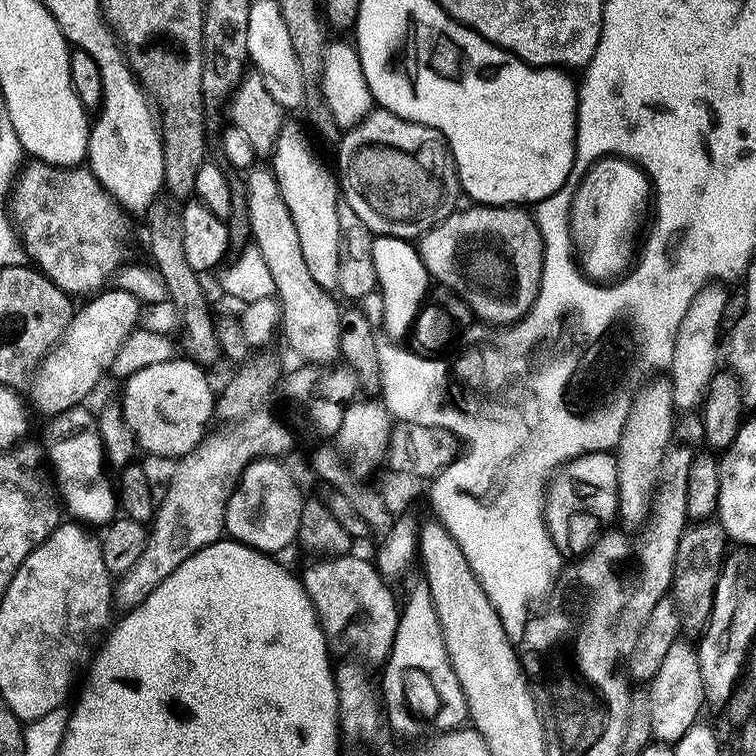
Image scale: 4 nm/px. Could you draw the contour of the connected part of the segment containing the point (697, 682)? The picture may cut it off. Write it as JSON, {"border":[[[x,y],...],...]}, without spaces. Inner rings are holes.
{"border":[[[681,638],[670,646],[666,653],[666,659],[662,666],[658,666],[658,674],[650,681],[652,688],[648,692],[648,700],[652,703],[652,709],[648,712],[648,720],[652,723],[652,732],[657,741],[675,742],[681,740],[698,722],[696,716],[700,712],[700,707],[705,707],[704,687],[702,686],[702,670],[700,669],[700,654],[695,643],[692,644]]]}

